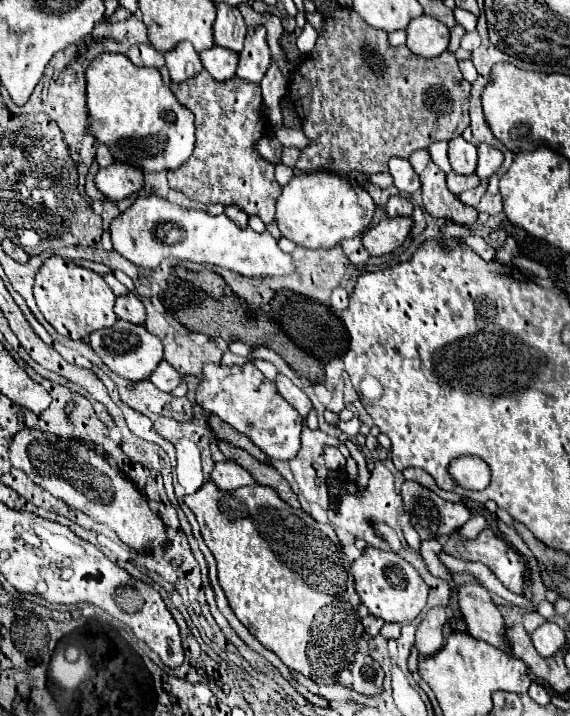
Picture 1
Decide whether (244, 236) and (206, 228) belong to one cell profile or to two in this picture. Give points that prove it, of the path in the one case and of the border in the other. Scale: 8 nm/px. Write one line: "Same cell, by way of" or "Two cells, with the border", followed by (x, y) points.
Same cell, by way of (227, 230)

